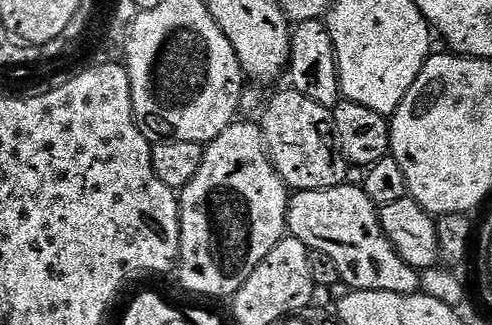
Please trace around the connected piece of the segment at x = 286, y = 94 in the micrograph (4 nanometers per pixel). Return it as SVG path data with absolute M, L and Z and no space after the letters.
M286 88L266 104L265 111L259 117L259 125L269 158L290 191L315 192L346 185L348 178L345 177L351 170L337 147L330 107L315 104L315 100L307 100L307 96L297 90Z

